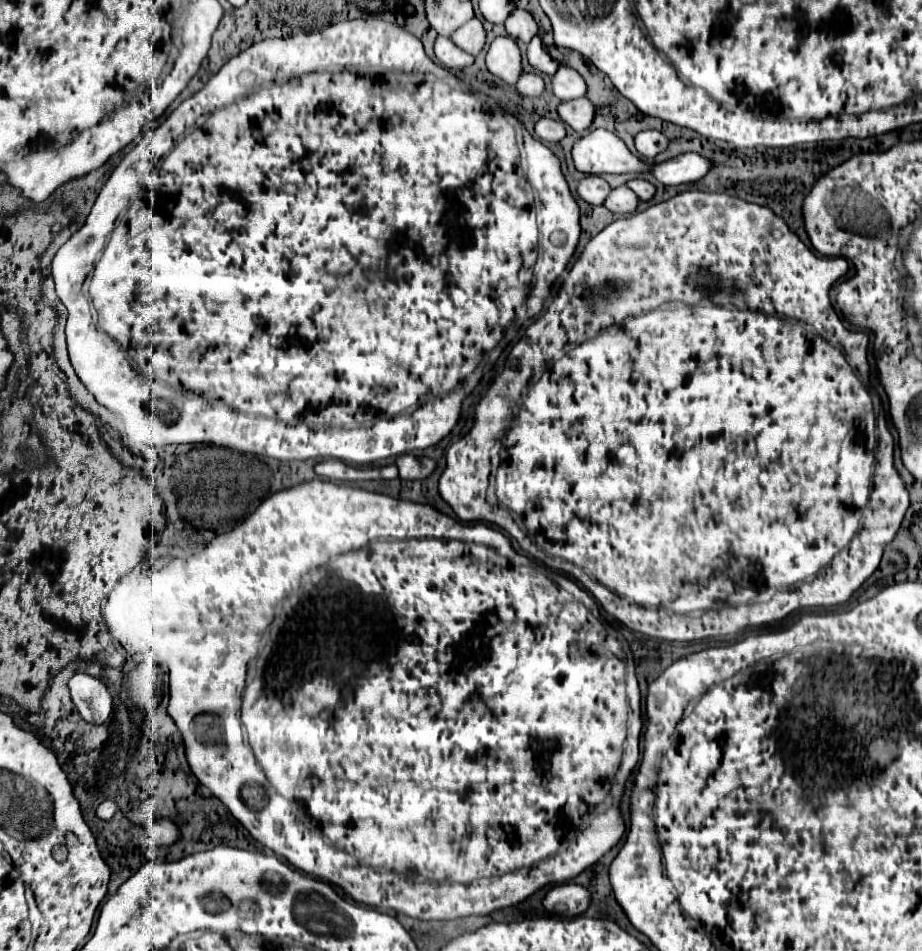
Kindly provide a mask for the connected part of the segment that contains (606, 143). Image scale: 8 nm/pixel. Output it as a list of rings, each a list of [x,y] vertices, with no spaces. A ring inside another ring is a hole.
[[[595,129],[581,137],[571,155],[577,171],[587,175],[649,171],[649,163],[635,157],[617,135],[605,129]]]

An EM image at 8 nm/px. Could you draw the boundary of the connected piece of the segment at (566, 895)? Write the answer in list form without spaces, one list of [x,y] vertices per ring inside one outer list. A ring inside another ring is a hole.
[[[557,885],[543,897],[543,907],[555,915],[579,915],[589,905],[589,891],[581,885]]]

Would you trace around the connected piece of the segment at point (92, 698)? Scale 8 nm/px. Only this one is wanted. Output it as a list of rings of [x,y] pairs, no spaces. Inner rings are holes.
[[[75,673],[69,681],[69,691],[71,701],[75,703],[79,715],[87,723],[99,725],[107,721],[111,713],[111,695],[107,687],[101,683],[101,679],[85,673]]]

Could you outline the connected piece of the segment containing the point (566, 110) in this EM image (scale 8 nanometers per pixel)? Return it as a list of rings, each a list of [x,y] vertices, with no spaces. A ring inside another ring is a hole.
[[[585,97],[559,103],[557,113],[577,133],[589,129],[591,127],[591,121],[593,121],[593,115],[595,115],[593,113],[593,103],[589,99],[585,99]]]

